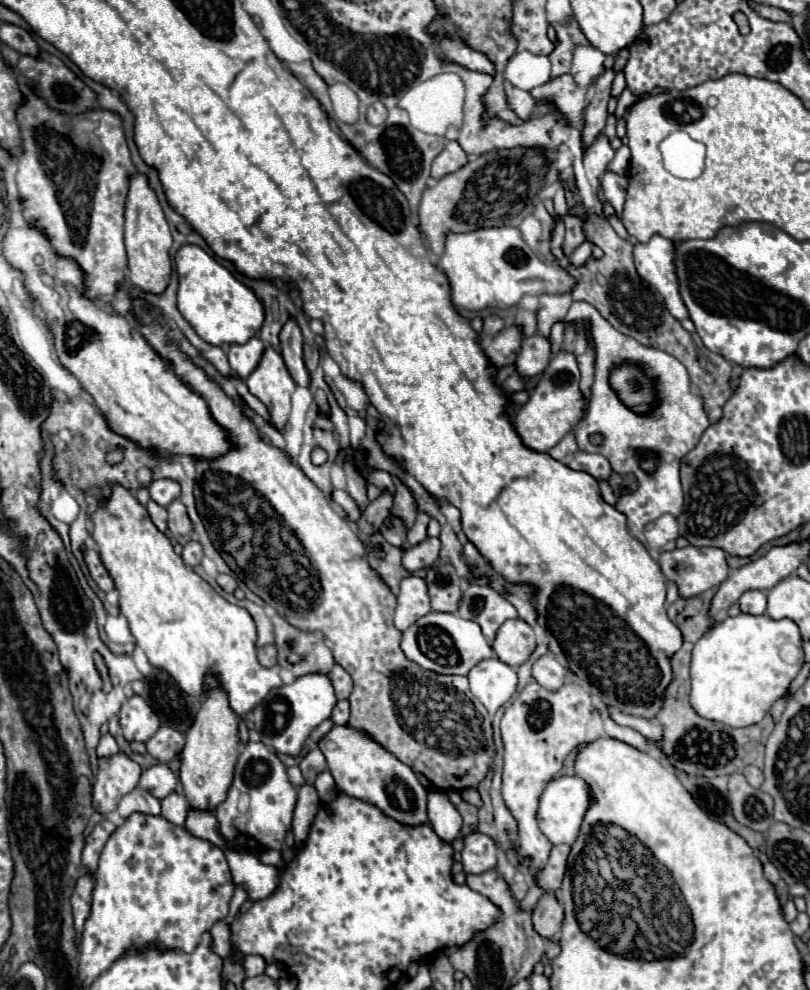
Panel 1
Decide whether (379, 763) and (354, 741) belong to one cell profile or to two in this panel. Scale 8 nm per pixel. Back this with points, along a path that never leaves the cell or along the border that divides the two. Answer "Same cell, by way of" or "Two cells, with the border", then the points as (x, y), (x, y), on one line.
Same cell, by way of (376, 761)

